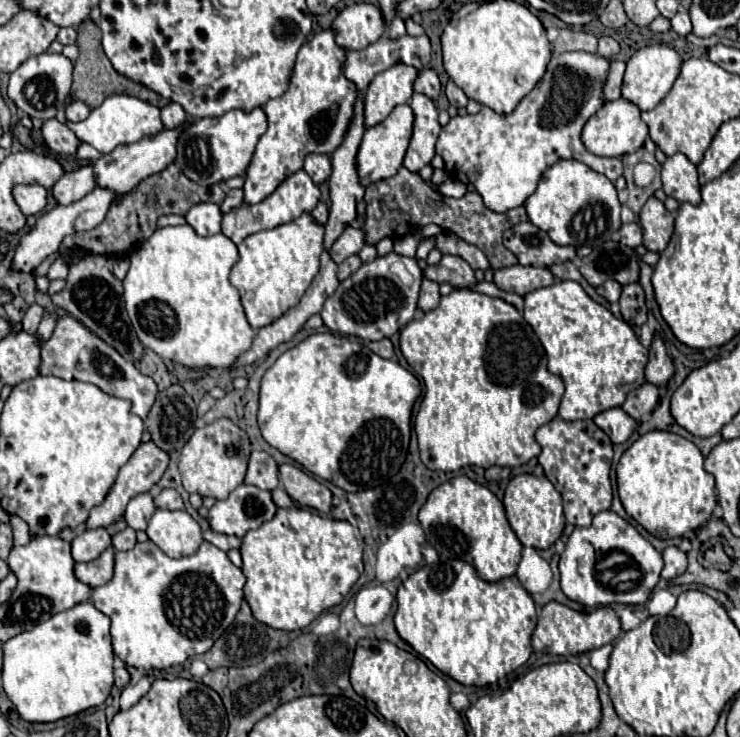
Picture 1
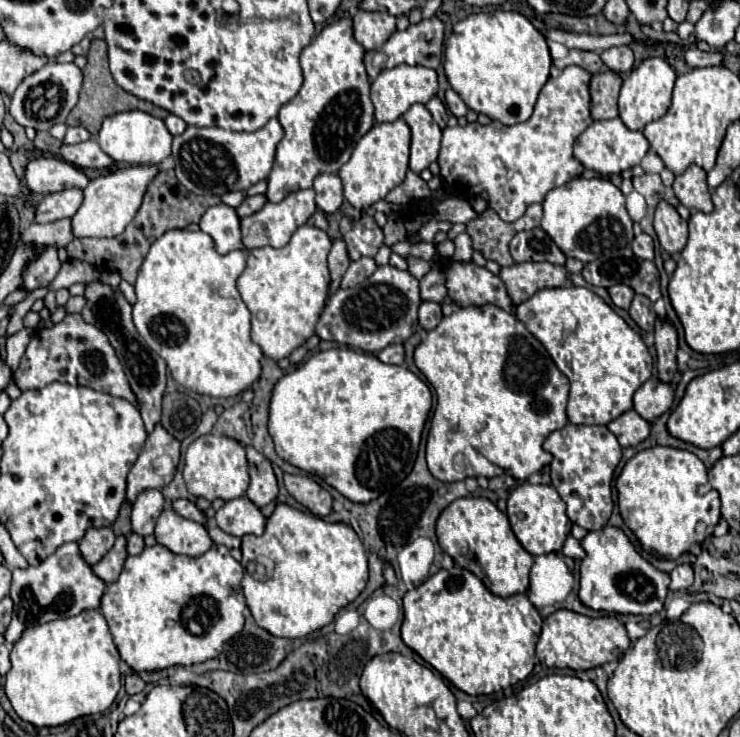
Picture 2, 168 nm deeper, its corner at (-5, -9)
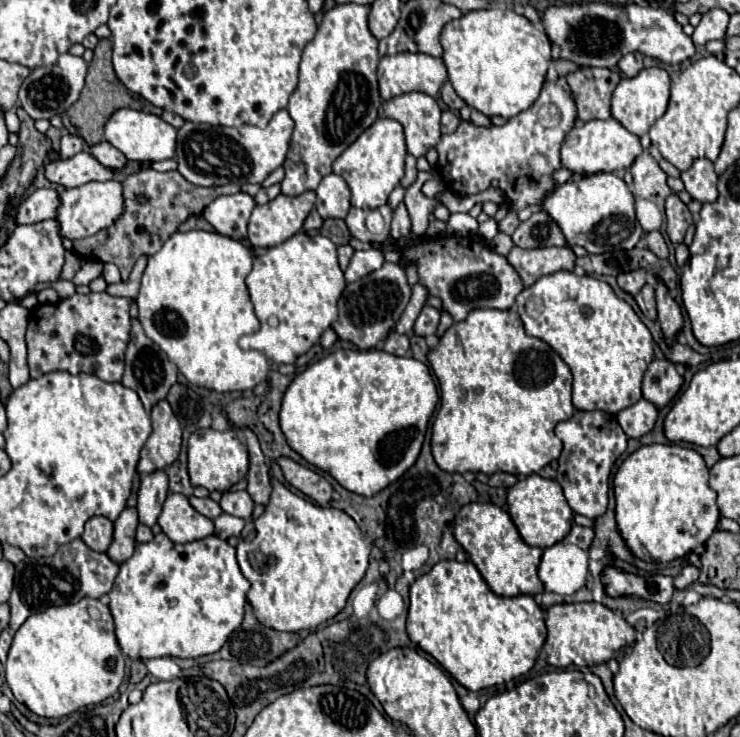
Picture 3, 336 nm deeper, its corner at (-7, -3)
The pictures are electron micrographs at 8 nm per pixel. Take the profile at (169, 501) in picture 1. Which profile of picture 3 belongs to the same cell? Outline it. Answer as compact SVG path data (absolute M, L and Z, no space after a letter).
M190 496L188 500L190 500L190 504L192 504L192 508L194 508L196 512L200 512L202 516L206 516L206 518L210 518L210 520L214 520L216 516L222 514L222 508L220 508L218 502L214 502L212 498L196 498L196 496Z

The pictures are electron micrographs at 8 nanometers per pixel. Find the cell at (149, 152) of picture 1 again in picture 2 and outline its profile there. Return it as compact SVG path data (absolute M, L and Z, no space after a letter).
M144 164L144 166L120 168L106 176L94 178L84 188L84 200L76 210L76 214L72 216L74 238L114 238L116 234L122 234L128 222L134 218L136 210L140 208L148 182L152 182L156 174L158 174L158 166Z

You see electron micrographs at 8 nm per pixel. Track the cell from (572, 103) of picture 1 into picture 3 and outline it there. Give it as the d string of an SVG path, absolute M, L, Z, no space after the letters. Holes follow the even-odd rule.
M558 76L558 80L554 80L554 82L544 82L540 98L528 110L510 118L504 126L476 126L472 122L462 120L460 126L456 128L456 132L444 134L440 138L440 142L436 144L438 172L440 172L442 180L446 182L446 186L456 194L475 195L489 188L493 180L498 180L498 188L502 190L504 200L514 210L520 212L520 210L524 210L526 206L532 206L532 204L540 206L542 200L546 198L546 194L556 186L554 172L562 168L560 146L562 146L566 134L574 128L576 118L578 118L578 110L576 110L576 104L574 104L574 94L570 92L570 86L566 84L566 76ZM540 106L556 106L560 116L558 116L554 126L548 126L548 124L542 122Z

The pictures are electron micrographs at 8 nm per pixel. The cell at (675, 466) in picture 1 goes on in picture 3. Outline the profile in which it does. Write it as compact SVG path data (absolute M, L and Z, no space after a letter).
M648 444L632 452L614 476L614 498L618 530L632 554L662 564L682 558L692 552L698 544L704 544L716 530L720 520L720 510L716 506L718 494L708 486L706 462L696 450L678 444Z

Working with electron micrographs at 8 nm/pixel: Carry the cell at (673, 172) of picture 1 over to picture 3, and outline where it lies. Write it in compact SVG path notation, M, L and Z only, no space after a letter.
M698 158L692 162L692 166L688 170L684 170L680 174L686 192L692 196L692 200L698 202L714 202L718 198L718 190L716 190L716 172L714 172L714 164L706 158Z

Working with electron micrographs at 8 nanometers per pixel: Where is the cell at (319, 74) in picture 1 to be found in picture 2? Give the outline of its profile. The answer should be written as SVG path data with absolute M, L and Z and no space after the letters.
M340 18L328 24L300 54L300 66L304 70L304 84L300 92L282 106L278 120L284 128L284 138L280 140L274 168L268 176L268 200L280 202L290 192L312 188L312 182L322 172L336 172L344 162L348 162L356 142L374 126L374 106L370 100L370 78L364 66L364 46L354 38L352 18Z

